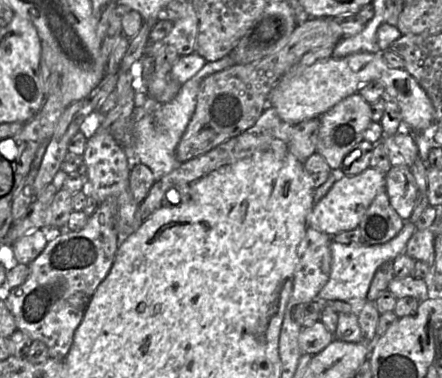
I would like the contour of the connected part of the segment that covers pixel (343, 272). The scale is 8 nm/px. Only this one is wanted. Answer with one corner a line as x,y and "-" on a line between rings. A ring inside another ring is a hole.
405,221
402,230
390,241
378,245
356,243
344,245
334,240
331,242
331,272
326,285
321,289
317,298
322,302
340,300
351,306
352,312
360,312
366,304
369,287
377,269
387,261
394,261
404,253
407,243
416,231
415,223

